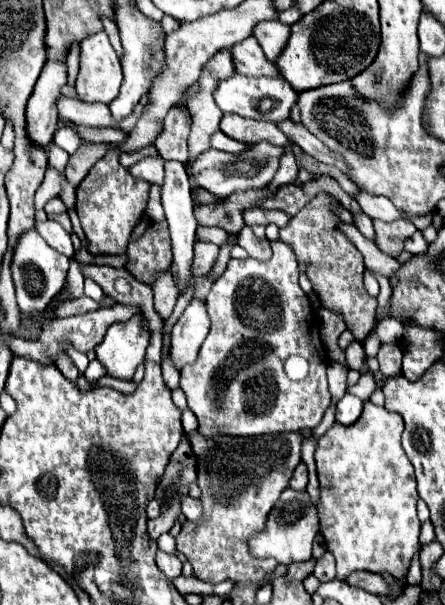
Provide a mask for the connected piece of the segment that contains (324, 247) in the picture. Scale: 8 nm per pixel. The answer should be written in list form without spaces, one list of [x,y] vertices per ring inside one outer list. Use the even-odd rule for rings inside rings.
[[[318,192],[292,220],[286,228],[280,230],[280,240],[288,242],[298,262],[306,264],[306,276],[312,282],[314,292],[320,296],[322,306],[344,316],[348,330],[356,336],[356,340],[364,340],[368,332],[376,326],[376,298],[368,296],[362,286],[364,262],[358,248],[336,228],[340,218],[334,216],[330,204],[334,198],[328,192]]]

